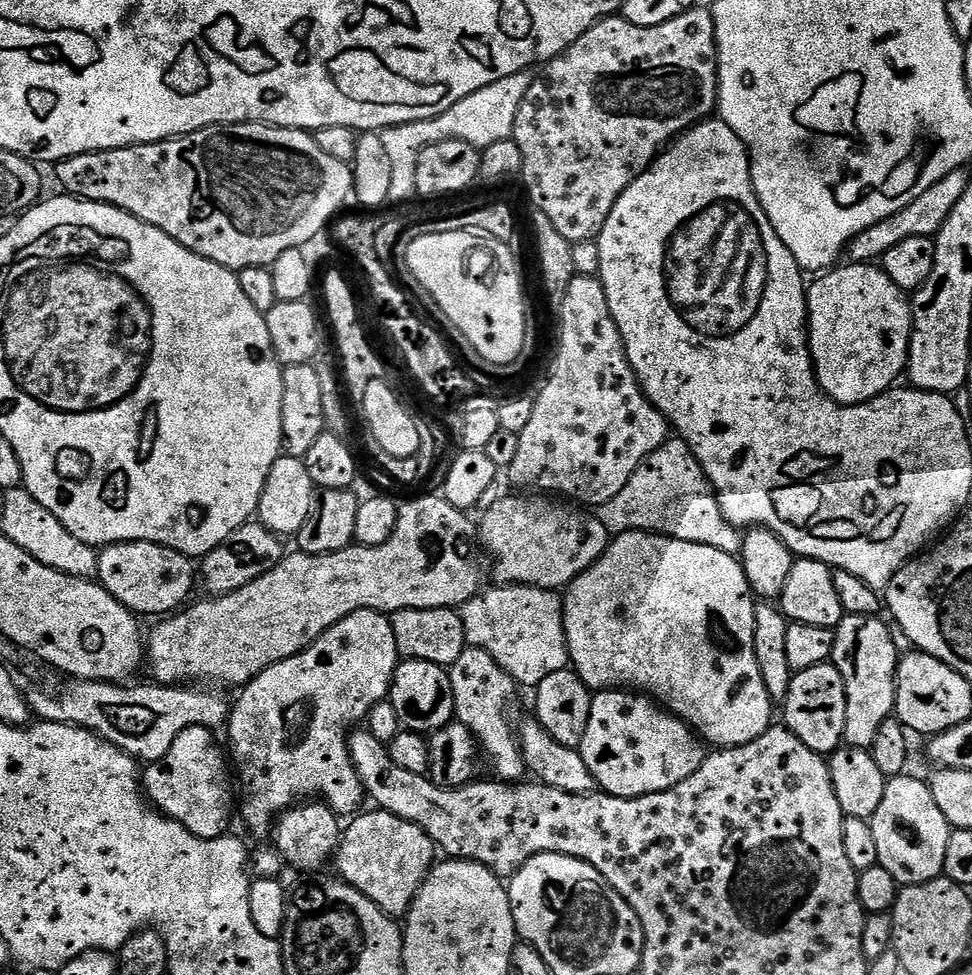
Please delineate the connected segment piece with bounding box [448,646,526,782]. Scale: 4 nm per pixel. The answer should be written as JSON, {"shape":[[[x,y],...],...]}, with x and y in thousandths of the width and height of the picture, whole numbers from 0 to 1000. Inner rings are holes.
{"shape":[[[485,663],[478,664],[477,669],[471,671],[471,679],[467,679],[461,685],[461,694],[463,695],[463,704],[467,708],[468,737],[486,750],[486,754],[490,756],[491,764],[496,768],[497,774],[498,771],[502,774],[507,790],[511,792],[507,793],[519,802],[538,801],[541,796],[539,773],[533,758],[532,744],[530,742],[527,744],[527,734],[523,731],[523,718],[529,717],[531,709],[533,709],[531,696],[521,687],[516,687],[516,683],[512,683],[512,679],[508,679],[508,675],[504,675],[504,671],[500,671],[500,667]]]}

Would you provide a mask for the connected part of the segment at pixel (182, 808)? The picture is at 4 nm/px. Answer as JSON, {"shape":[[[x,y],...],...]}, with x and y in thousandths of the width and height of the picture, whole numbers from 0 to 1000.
{"shape":[[[192,746],[167,778],[153,783],[145,795],[145,807],[163,833],[191,847],[202,858],[213,862],[231,856],[237,837],[241,835],[239,792],[221,755],[216,747]]]}

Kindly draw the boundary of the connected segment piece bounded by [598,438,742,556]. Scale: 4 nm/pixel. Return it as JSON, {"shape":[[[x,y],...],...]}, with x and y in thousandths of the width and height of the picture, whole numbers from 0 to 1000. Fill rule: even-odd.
{"shape":[[[688,449],[673,466],[666,468],[652,482],[652,486],[628,515],[616,518],[615,528],[619,539],[628,548],[640,546],[676,546],[678,550],[692,550],[702,556],[718,556],[722,560],[735,560],[735,564],[743,564],[747,568],[757,570],[761,564],[762,543],[755,541],[743,527],[741,516],[733,496],[726,490],[718,470],[710,462],[710,457],[699,449]]]}

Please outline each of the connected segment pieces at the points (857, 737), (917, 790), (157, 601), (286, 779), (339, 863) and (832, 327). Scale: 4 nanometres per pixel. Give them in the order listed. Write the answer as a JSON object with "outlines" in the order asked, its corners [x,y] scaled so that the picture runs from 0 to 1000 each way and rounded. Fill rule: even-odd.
{"outlines":[[[[869,631],[865,640],[859,644],[860,657],[856,668],[855,680],[859,681],[862,691],[870,699],[870,749],[868,763],[873,767],[896,768],[899,757],[903,754],[903,745],[912,741],[914,734],[922,729],[922,682],[924,668],[918,657],[919,645],[905,637],[904,631],[873,632]]],[[[938,794],[917,797],[895,844],[903,868],[904,887],[919,897],[924,908],[952,907],[971,898],[973,864],[977,864],[981,850],[973,843],[969,831],[965,831],[965,823],[961,823],[961,814],[950,799],[941,800]]],[[[126,556],[102,563],[102,598],[121,618],[130,622],[141,633],[169,634],[194,618],[198,598],[203,598],[204,587],[199,575],[186,566],[175,564],[158,556]]],[[[369,624],[366,628],[361,628],[359,632],[352,634],[347,640],[335,645],[315,667],[311,667],[307,671],[302,671],[298,675],[294,675],[274,687],[270,687],[257,701],[250,703],[246,707],[247,715],[244,718],[242,715],[241,721],[238,723],[233,739],[233,748],[235,747],[235,763],[239,766],[239,771],[237,769],[237,779],[241,785],[242,795],[244,797],[247,795],[247,802],[245,798],[245,837],[247,835],[248,839],[251,840],[252,847],[261,856],[272,857],[275,853],[277,856],[281,852],[282,846],[289,834],[301,828],[310,818],[328,817],[325,816],[328,812],[333,816],[337,816],[333,818],[335,818],[342,832],[351,839],[361,838],[363,835],[371,832],[370,824],[376,824],[377,813],[372,806],[372,798],[368,798],[368,790],[364,790],[364,782],[360,777],[360,769],[358,768],[358,755],[356,754],[356,750],[354,751],[354,747],[358,747],[357,749],[365,748],[369,744],[366,743],[369,738],[370,742],[378,739],[379,729],[385,723],[400,717],[403,708],[403,696],[405,695],[407,682],[412,676],[412,668],[409,668],[405,658],[405,646],[403,645],[402,635],[394,628],[386,628],[380,624]]],[[[382,832],[367,836],[361,842],[363,845],[353,850],[344,879],[344,890],[346,886],[349,902],[377,917],[377,921],[384,923],[398,939],[416,942],[428,914],[447,889],[451,871],[426,843],[418,843],[400,833]]],[[[872,269],[869,275],[857,274],[849,278],[843,285],[834,288],[831,301],[831,355],[835,358],[835,374],[840,376],[840,390],[848,402],[856,407],[861,414],[887,414],[890,410],[896,410],[899,406],[905,406],[915,401],[923,393],[922,390],[931,385],[934,376],[934,356],[938,350],[938,314],[935,305],[909,279],[908,274],[898,273],[893,269]]]]}

